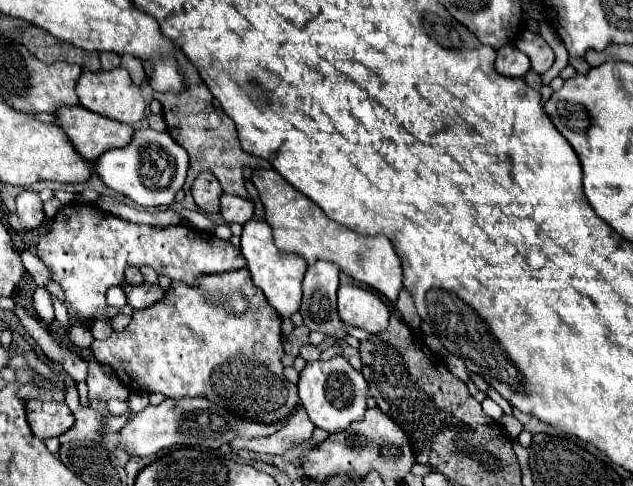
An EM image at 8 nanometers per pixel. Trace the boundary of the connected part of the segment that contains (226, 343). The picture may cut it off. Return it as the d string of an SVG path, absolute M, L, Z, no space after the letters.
M247 269L213 275L215 287L225 277L225 293L239 287L249 299L245 315L227 315L205 301L203 285L189 287L173 281L165 299L145 311L135 311L123 331L113 331L105 341L93 341L91 351L101 365L109 365L121 383L133 391L161 393L171 399L209 397L211 403L247 421L275 425L285 421L299 405L297 385L283 375L281 317L253 285Z

